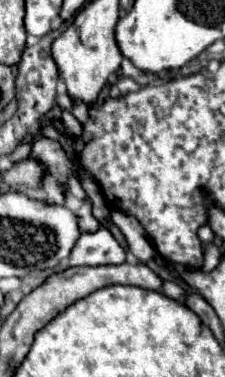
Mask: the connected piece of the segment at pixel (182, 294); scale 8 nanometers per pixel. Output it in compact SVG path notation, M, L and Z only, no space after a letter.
M164 280L161 290L168 297L185 304L187 292L183 290L177 283L173 281Z

